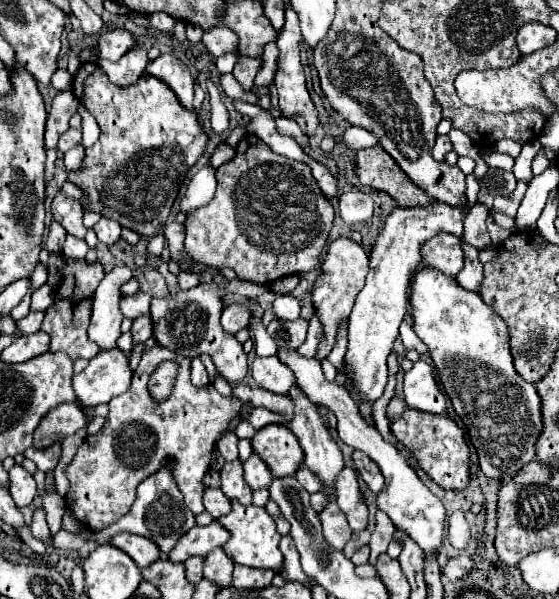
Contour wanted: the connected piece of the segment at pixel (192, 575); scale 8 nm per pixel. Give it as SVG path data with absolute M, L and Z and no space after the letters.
M193 555L191 559L185 561L185 569L187 569L187 579L191 583L199 583L203 579L203 557Z

